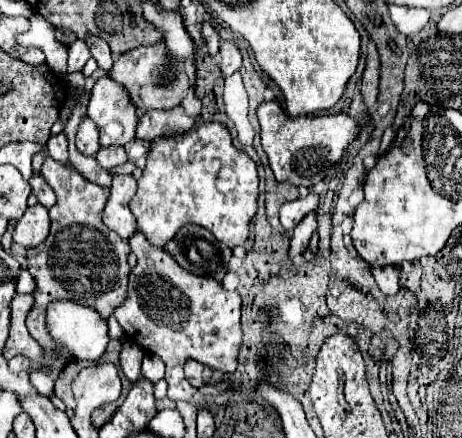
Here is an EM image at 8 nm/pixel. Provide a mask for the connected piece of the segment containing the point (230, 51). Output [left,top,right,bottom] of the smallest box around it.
[219,40,241,76]

